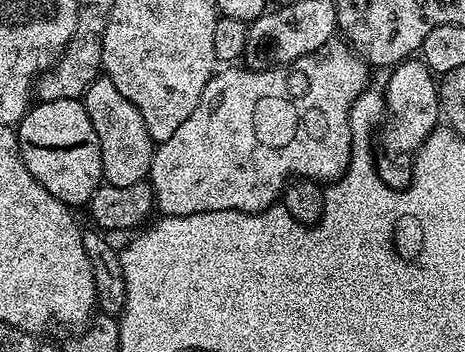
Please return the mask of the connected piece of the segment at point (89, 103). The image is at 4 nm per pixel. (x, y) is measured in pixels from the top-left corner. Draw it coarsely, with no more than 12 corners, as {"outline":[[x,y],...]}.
{"outline":[[105,75],[81,100],[103,181],[147,181],[156,146]]}

